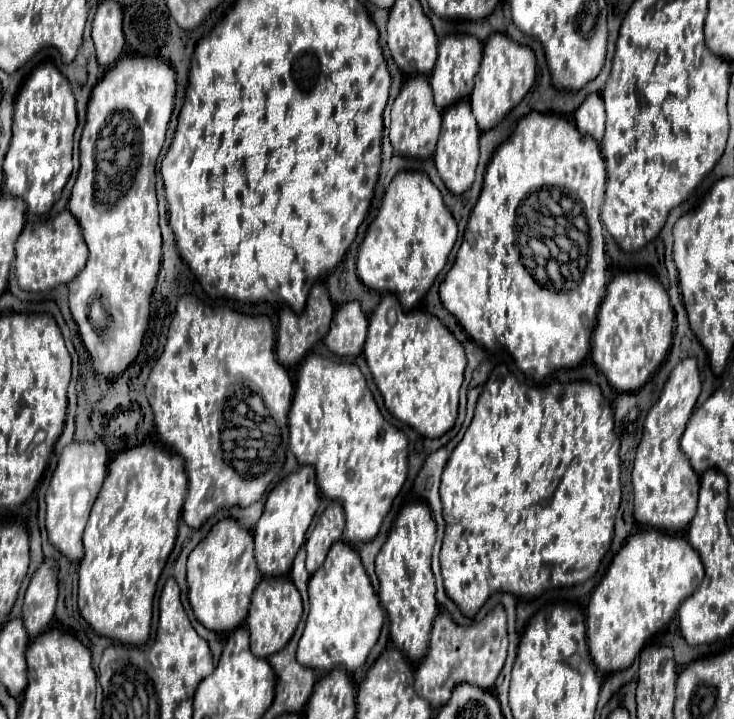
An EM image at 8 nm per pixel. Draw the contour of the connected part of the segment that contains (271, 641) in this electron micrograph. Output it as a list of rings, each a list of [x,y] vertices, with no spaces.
[[[288,575],[264,577],[252,595],[252,605],[248,613],[248,631],[252,639],[252,651],[256,657],[270,657],[274,651],[280,651],[296,631],[296,625],[302,617],[302,599],[300,591],[294,587]]]

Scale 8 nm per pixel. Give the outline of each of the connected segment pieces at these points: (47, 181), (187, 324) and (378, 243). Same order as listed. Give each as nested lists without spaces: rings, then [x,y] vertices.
[[[40,63],[22,85],[12,123],[12,141],[4,159],[6,191],[22,197],[30,213],[48,213],[74,169],[72,139],[76,131],[76,99],[70,81],[52,63]]]
[[[194,295],[180,297],[164,353],[146,381],[146,395],[160,439],[186,463],[188,495],[182,511],[186,525],[200,527],[222,507],[248,507],[262,497],[286,459],[286,415],[292,405],[292,391],[288,371],[276,361],[274,327],[266,315],[242,315],[225,306],[211,308]]]
[[[398,171],[358,249],[356,273],[366,287],[380,293],[390,291],[406,309],[412,309],[444,269],[456,235],[456,221],[430,177],[422,171]]]

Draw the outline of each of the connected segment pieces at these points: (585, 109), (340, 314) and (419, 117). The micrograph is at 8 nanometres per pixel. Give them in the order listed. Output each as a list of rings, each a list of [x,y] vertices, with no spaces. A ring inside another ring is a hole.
[[[590,93],[584,103],[576,109],[576,127],[586,133],[586,135],[592,135],[596,141],[602,139],[604,135],[604,103],[602,103],[602,97],[600,93]]]
[[[358,301],[344,303],[330,323],[330,331],[324,339],[326,347],[336,355],[358,355],[364,347],[368,319],[360,309]]]
[[[426,75],[410,77],[392,105],[392,125],[390,125],[390,141],[394,153],[404,157],[430,157],[436,149],[436,141],[440,135],[440,111],[434,107],[434,95],[430,91],[430,83]]]

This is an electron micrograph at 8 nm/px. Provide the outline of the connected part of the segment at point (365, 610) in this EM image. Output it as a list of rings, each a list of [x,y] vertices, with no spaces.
[[[346,541],[334,543],[324,565],[310,577],[308,593],[310,613],[298,643],[298,661],[320,671],[344,667],[352,673],[362,667],[370,649],[378,641],[384,609],[380,607],[378,593],[374,591],[370,577],[364,571],[356,547]]]

